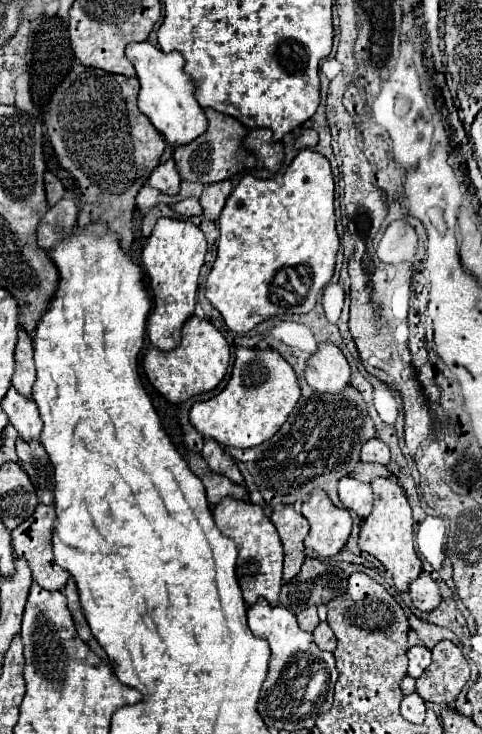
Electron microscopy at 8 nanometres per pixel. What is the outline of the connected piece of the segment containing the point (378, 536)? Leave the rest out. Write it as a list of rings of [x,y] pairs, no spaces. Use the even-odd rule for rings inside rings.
[[[378,478],[372,482],[374,488],[374,512],[362,522],[360,526],[360,548],[374,558],[378,558],[384,568],[392,574],[394,586],[400,592],[408,592],[410,582],[418,578],[422,572],[422,562],[414,550],[414,540],[412,540],[412,510],[410,504],[404,496],[402,486],[396,480],[386,480]]]

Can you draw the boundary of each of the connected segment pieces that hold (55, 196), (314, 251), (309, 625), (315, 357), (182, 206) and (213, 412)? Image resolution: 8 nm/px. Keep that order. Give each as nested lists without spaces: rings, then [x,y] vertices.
[[[46,172],[46,176],[44,176],[44,184],[46,184],[48,206],[54,206],[54,204],[64,196],[64,186],[62,186],[62,182],[60,182],[52,172]]]
[[[302,150],[280,178],[258,180],[254,176],[244,176],[226,200],[218,224],[218,256],[206,282],[206,298],[222,314],[232,332],[248,332],[274,316],[310,312],[318,294],[334,274],[334,260],[340,246],[330,162],[314,150]]]
[[[308,606],[306,610],[302,610],[300,614],[298,614],[298,624],[300,624],[300,628],[302,630],[306,630],[306,632],[312,632],[316,626],[318,626],[318,614],[316,614],[316,606]]]
[[[320,342],[318,350],[306,362],[306,382],[312,390],[338,394],[350,382],[350,366],[342,354],[342,350],[334,342]]]
[[[186,198],[182,202],[172,204],[172,210],[180,216],[200,216],[202,214],[202,206],[198,198]]]
[[[238,350],[240,354],[236,356],[236,364],[226,388],[206,402],[196,402],[190,410],[190,422],[204,438],[214,438],[222,446],[252,448],[256,444],[266,442],[280,430],[280,426],[286,422],[296,402],[300,400],[300,386],[294,368],[282,358],[278,350]]]

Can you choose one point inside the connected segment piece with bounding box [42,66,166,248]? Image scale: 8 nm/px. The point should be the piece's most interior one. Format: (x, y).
(99, 136)

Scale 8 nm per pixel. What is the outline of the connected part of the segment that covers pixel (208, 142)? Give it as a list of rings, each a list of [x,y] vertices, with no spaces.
[[[212,108],[206,110],[206,116],[208,116],[208,130],[202,136],[198,136],[194,142],[190,142],[186,146],[178,146],[172,154],[172,158],[176,162],[176,168],[182,176],[182,180],[202,182],[202,184],[208,186],[208,184],[214,184],[214,182],[228,180],[234,174],[242,172],[246,168],[244,164],[246,164],[246,158],[250,154],[242,146],[244,138],[248,136],[248,128],[242,126],[242,122],[238,122],[232,116],[220,114]]]

